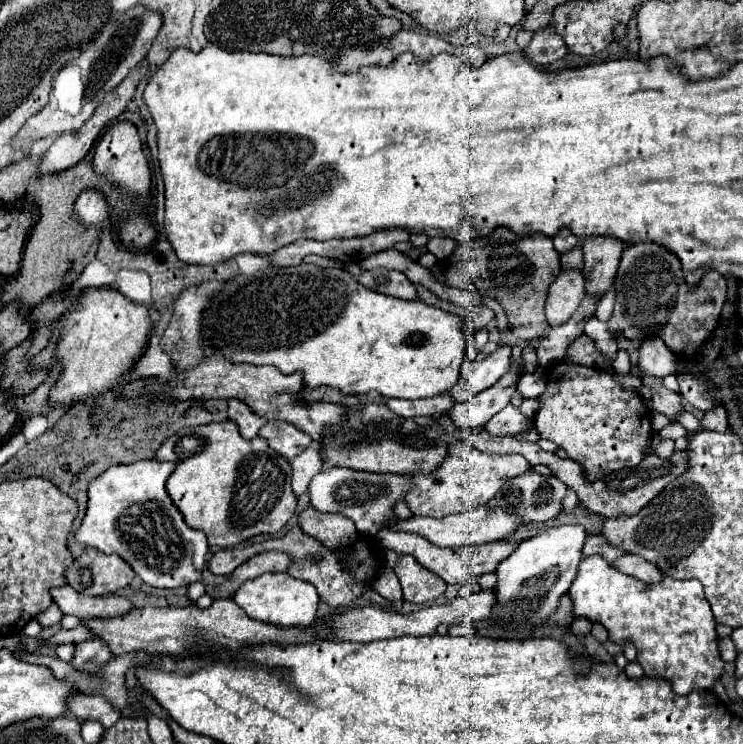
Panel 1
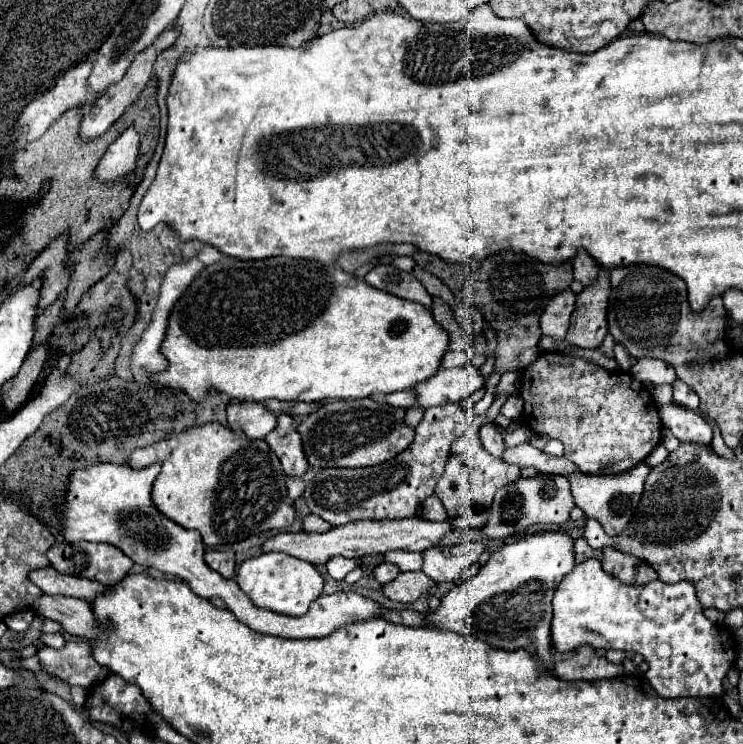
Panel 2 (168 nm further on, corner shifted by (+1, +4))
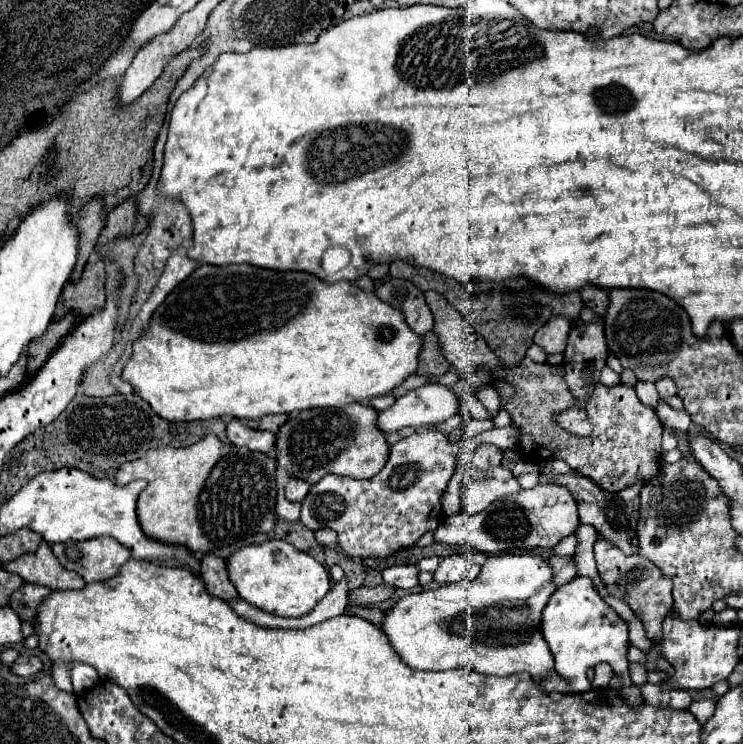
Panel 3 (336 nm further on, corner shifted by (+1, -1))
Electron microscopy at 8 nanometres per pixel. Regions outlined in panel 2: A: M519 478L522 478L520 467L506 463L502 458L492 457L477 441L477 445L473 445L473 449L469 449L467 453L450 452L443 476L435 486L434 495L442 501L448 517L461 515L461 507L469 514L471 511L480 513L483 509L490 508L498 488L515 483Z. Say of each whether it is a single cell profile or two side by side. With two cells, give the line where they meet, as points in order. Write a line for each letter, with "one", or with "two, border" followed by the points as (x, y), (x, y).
A: one

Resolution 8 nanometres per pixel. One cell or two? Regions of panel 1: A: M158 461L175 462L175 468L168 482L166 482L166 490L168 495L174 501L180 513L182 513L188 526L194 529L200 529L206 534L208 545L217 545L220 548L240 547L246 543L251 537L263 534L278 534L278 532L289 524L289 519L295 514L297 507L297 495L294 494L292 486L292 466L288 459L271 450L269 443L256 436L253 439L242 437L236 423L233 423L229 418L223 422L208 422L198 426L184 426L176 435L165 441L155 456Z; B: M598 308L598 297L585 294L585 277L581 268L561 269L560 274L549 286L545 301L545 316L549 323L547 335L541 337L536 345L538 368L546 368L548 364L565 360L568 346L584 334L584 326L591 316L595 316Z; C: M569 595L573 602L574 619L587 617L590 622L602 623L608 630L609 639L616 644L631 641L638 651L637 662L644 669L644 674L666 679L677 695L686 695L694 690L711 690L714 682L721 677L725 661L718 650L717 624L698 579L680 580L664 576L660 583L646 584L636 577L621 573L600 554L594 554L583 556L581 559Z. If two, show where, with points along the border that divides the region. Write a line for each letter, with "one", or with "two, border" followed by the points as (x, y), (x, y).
A: one
B: two, border (585, 294), (570, 318), (563, 323), (550, 327)
C: one

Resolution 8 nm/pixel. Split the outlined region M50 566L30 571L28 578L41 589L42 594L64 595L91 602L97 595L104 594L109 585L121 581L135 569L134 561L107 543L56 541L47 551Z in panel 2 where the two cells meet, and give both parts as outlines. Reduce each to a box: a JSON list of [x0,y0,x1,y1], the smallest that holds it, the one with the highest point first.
[[47,541,136,586],[28,566,108,602]]

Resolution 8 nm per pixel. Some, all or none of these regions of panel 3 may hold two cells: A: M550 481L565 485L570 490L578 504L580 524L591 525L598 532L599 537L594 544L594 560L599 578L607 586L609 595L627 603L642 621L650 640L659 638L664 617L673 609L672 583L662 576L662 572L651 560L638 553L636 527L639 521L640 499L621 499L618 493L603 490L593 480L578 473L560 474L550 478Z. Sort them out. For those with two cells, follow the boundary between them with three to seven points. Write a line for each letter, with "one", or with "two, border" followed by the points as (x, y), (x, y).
A: two, border (599, 536), (626, 554), (637, 553)

